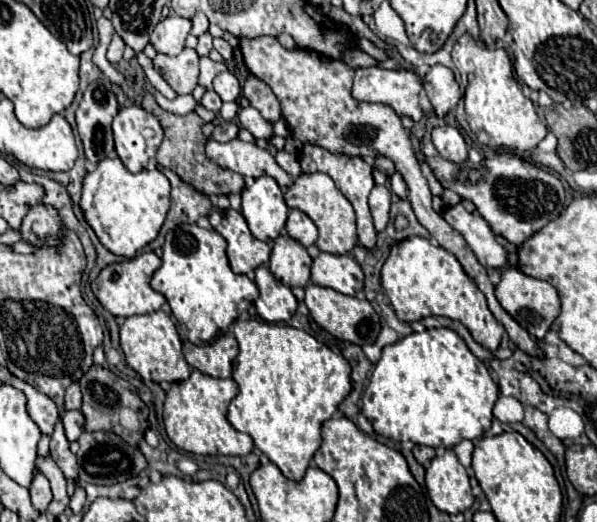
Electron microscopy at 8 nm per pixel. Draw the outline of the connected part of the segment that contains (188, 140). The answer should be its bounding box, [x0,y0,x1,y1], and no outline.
[141,94,245,196]

